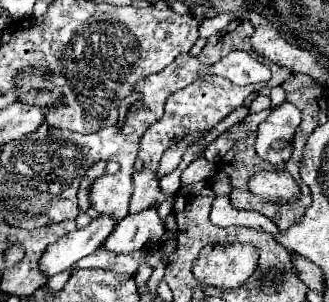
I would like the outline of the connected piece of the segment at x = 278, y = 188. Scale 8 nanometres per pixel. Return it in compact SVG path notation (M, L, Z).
M264 170L260 174L254 174L248 186L256 196L278 204L290 204L300 196L300 188L288 172Z

